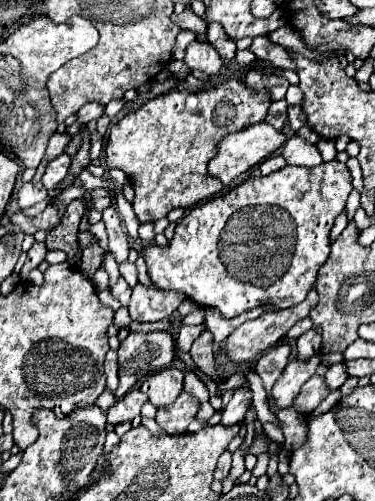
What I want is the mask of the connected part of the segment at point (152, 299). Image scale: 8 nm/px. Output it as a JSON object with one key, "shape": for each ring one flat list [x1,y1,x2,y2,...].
{"shape":[[137,284,133,288,127,308,131,318,137,322,157,322,169,318,181,302,183,296,179,292,163,292,155,290,153,286]]}

